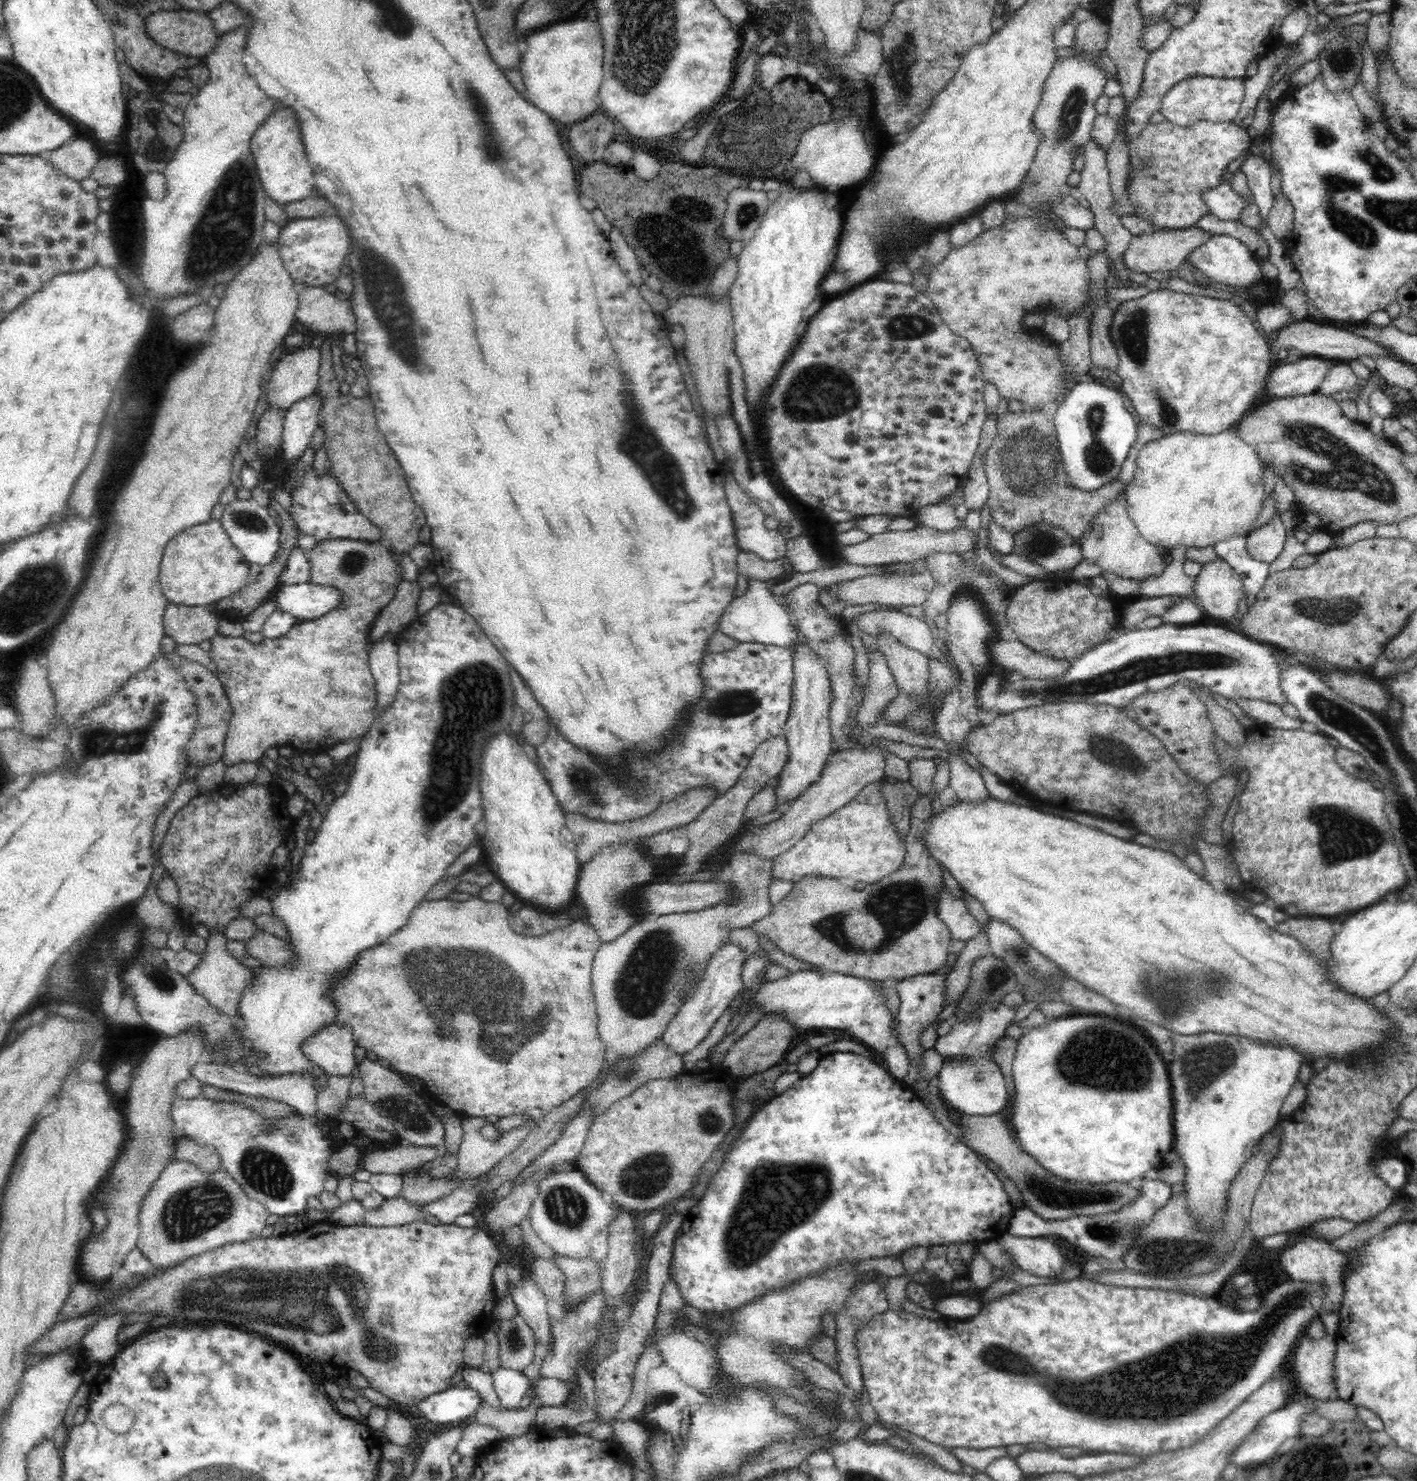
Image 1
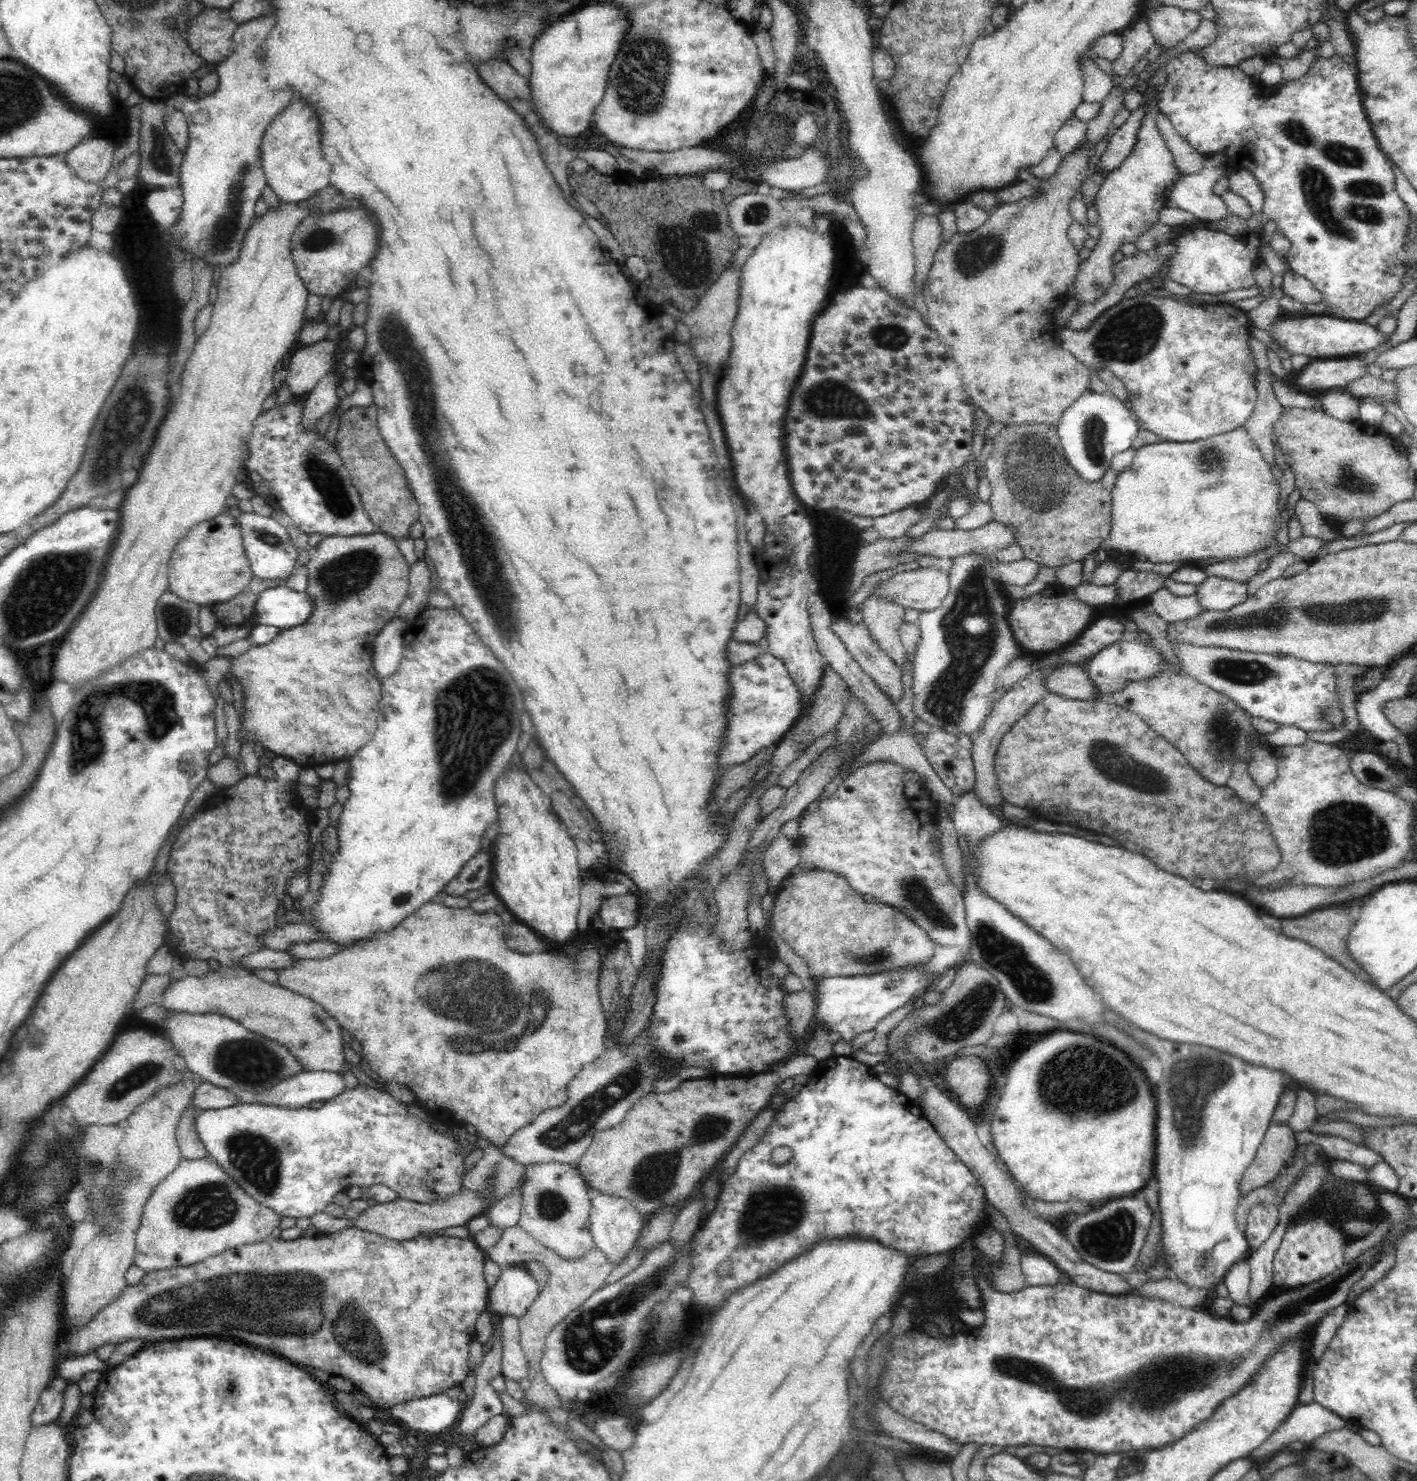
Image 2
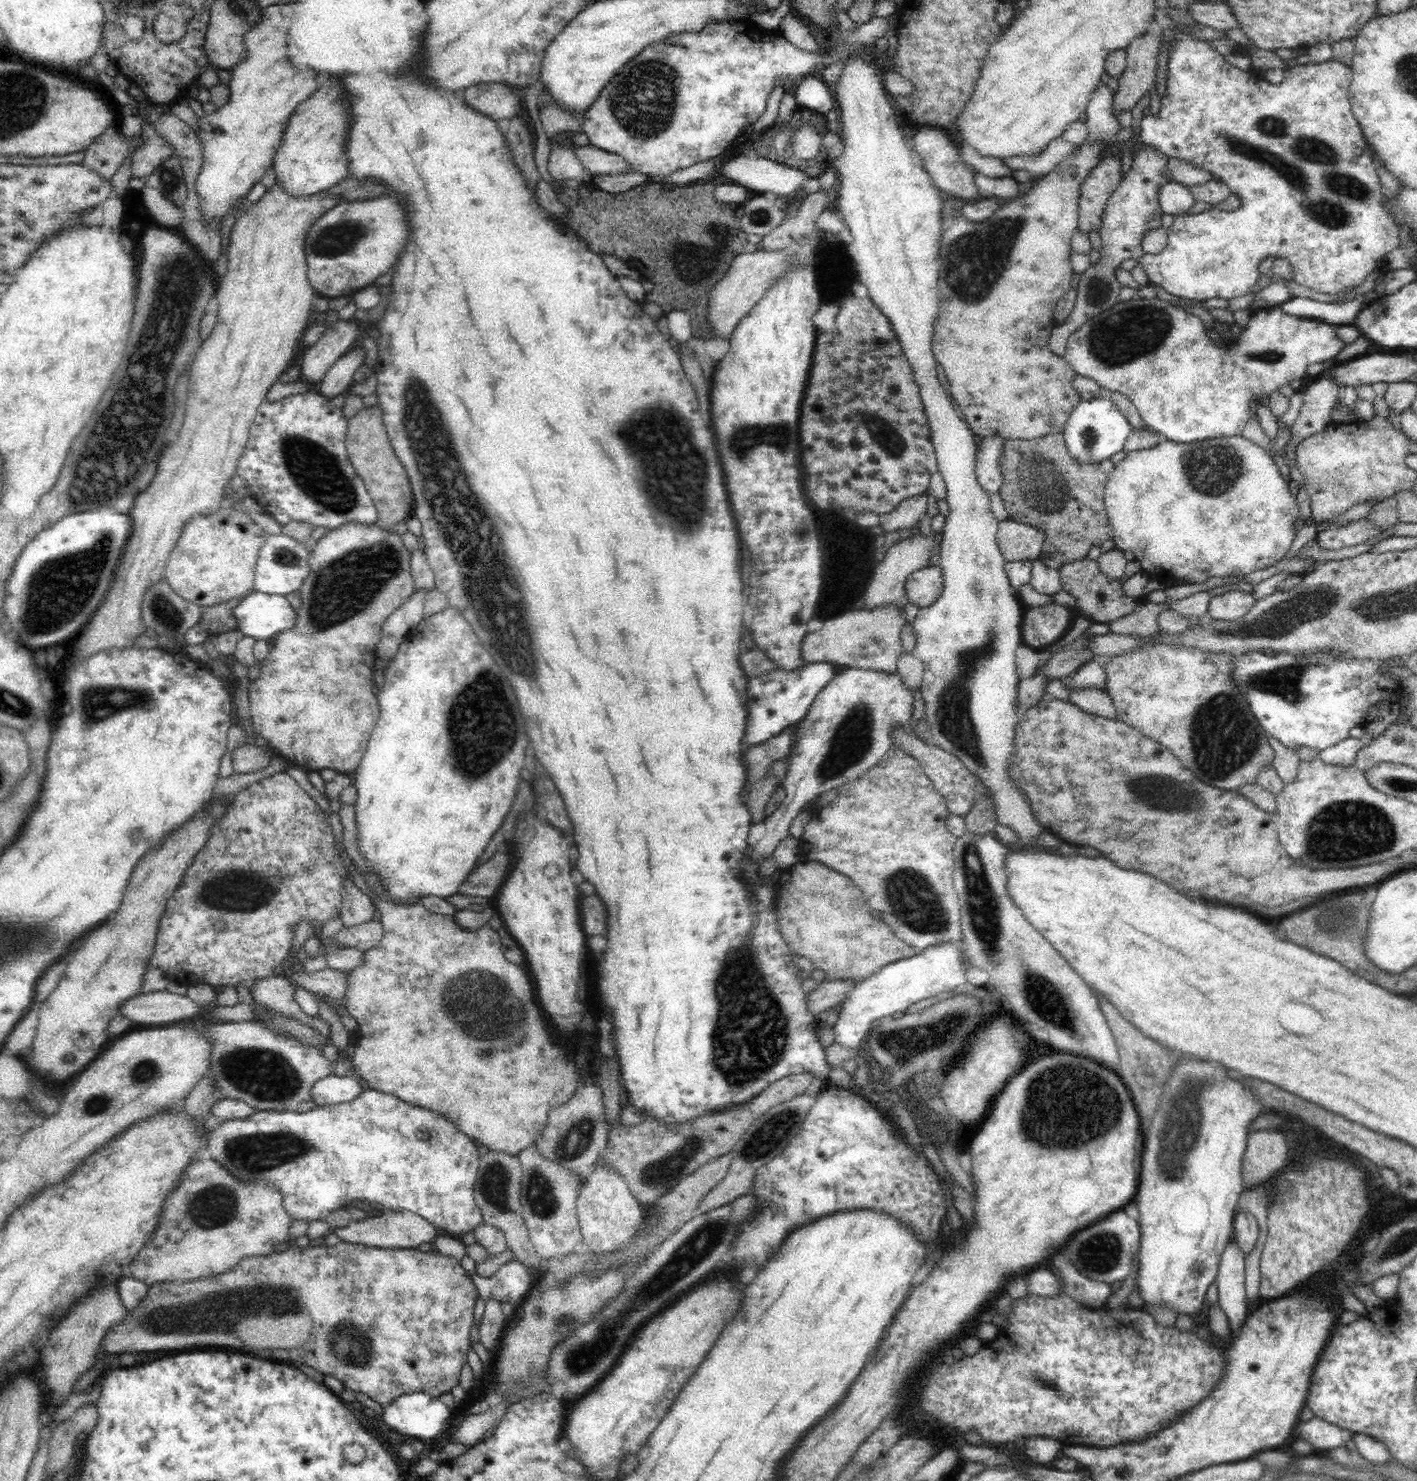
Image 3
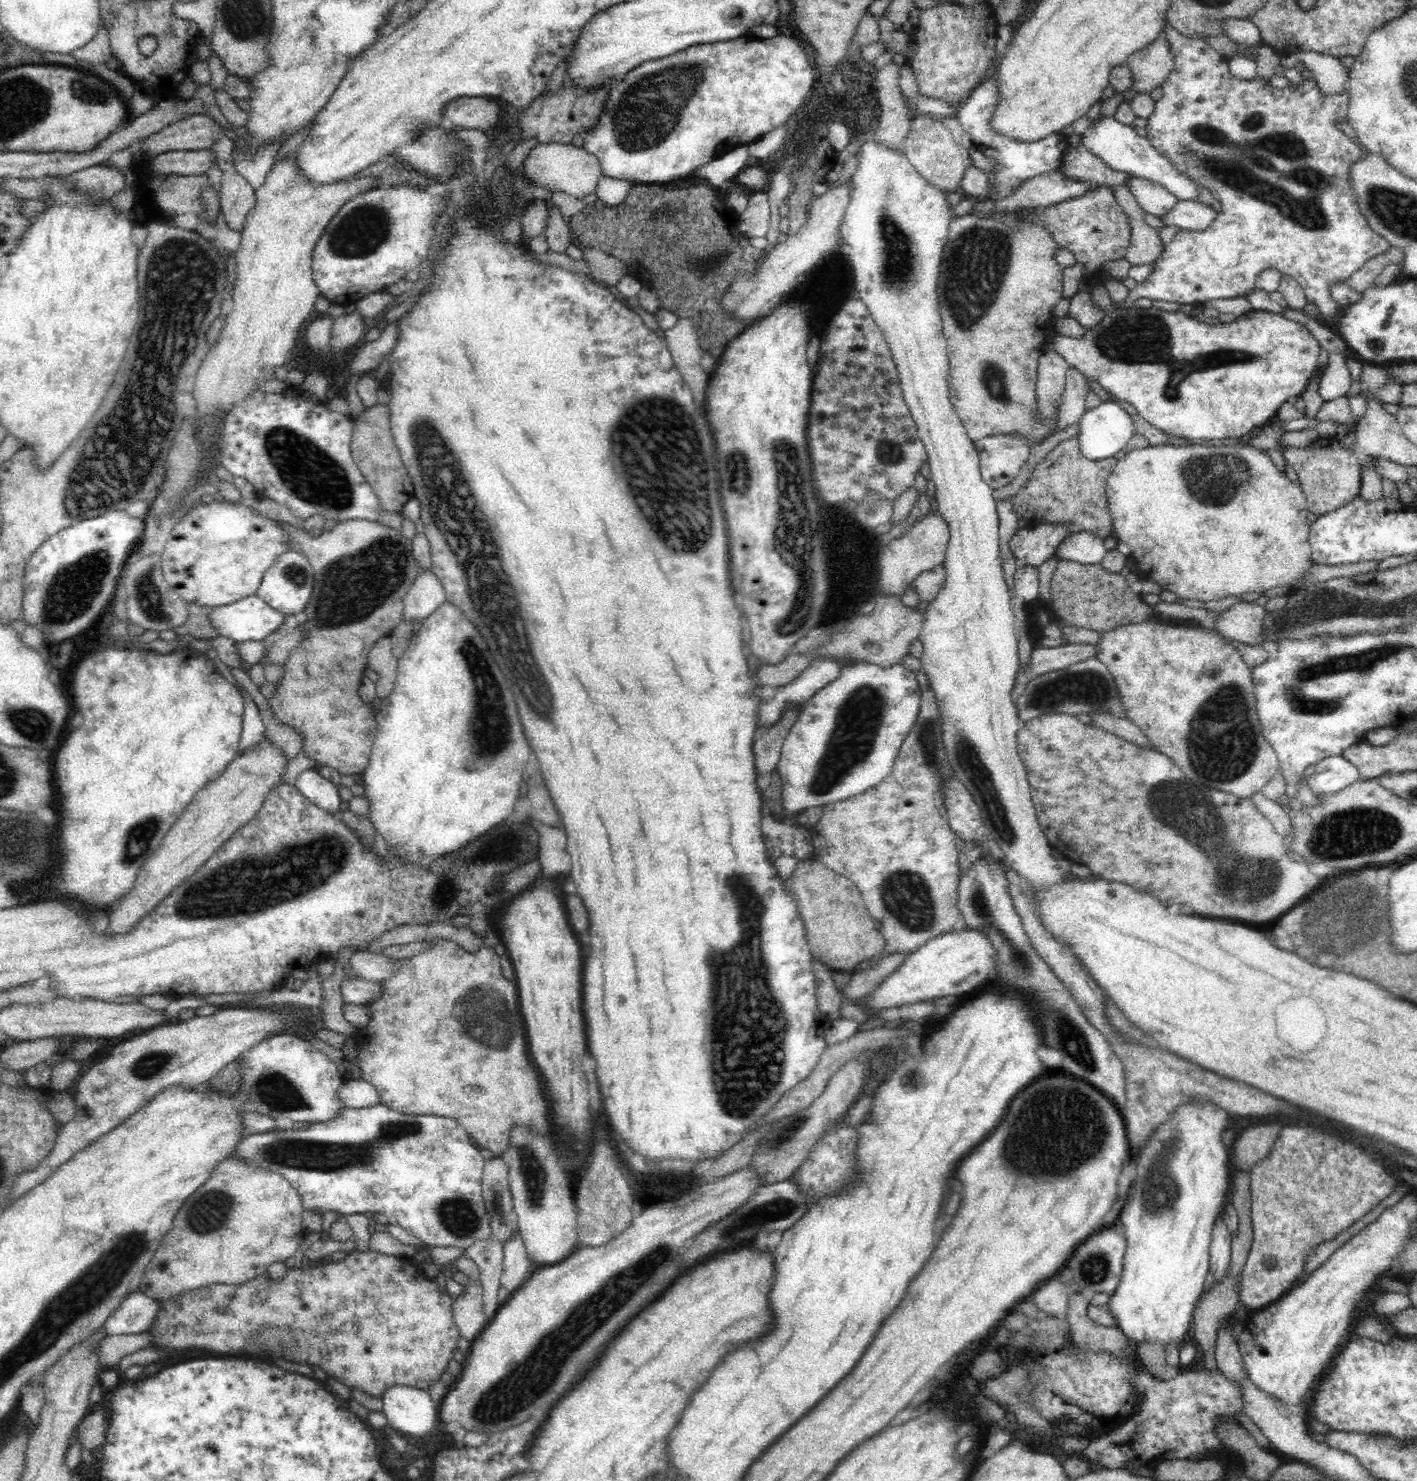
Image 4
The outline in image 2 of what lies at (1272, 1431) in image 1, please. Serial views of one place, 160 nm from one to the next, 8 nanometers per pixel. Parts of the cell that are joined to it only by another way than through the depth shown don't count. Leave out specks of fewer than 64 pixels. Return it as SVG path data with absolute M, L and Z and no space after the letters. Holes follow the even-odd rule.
M1298 1404L1295 1410L1284 1420L1274 1431L1270 1438L1267 1438L1260 1446L1250 1452L1249 1459L1274 1457L1279 1451L1288 1449L1288 1444L1299 1440L1310 1447L1318 1437L1344 1429L1345 1421L1339 1418L1334 1412L1330 1413L1326 1408L1320 1407L1320 1404Z

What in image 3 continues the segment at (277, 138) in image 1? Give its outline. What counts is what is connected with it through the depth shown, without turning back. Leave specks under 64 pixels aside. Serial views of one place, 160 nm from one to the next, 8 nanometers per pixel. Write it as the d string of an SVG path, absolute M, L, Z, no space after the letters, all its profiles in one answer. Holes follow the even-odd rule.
M336 78L324 80L320 90L301 102L291 114L274 158L275 180L290 196L304 197L327 191L347 177L349 153L346 147L349 146L353 111L349 109L344 92Z

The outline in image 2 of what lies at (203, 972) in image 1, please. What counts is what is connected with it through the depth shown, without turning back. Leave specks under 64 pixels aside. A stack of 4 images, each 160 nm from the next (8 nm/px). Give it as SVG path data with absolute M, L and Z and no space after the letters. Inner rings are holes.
M244 967L220 968L216 972L210 970L210 974L204 978L186 976L184 980L171 982L162 992L160 1005L173 1011L221 1014L231 1018L246 1030L282 1044L308 1071L338 1073L345 1062L339 1022L327 1010L320 1009L304 995L250 976Z

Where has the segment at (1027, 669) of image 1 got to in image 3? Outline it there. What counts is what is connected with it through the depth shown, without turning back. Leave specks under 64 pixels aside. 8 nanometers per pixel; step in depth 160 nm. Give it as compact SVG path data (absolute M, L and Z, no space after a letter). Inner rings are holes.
M1076 688L1070 693L1070 701L1086 714L1099 715L1102 718L1120 720L1107 691L1092 688Z

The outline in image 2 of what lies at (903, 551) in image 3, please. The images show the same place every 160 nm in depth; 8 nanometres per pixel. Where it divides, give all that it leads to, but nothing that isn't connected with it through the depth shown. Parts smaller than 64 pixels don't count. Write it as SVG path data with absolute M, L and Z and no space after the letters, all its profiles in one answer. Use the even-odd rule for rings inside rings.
M870 595L861 604L863 622L880 648L900 667L906 660L906 647L899 637L899 628L904 624L904 610L889 598Z

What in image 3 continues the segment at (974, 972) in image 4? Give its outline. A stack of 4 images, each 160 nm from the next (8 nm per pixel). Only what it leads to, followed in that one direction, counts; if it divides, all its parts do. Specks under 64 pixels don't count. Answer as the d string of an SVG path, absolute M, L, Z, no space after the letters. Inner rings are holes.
M942 942L914 956L891 962L870 978L858 981L843 1000L842 1008L838 1008L839 1018L832 1026L833 1042L846 1049L858 1049L864 1034L872 1029L870 1024L874 1024L874 1020L882 1021L882 1016L891 1017L896 1012L903 1012L920 1000L968 987L966 958L961 954L962 946Z

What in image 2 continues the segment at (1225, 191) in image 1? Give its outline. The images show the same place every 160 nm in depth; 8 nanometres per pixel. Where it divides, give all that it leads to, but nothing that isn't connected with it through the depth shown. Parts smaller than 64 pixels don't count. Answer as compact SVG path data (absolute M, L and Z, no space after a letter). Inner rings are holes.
M1206 157L1204 168L1199 173L1190 176L1181 174L1173 182L1168 196L1171 206L1176 206L1204 222L1223 220L1224 216L1228 216L1229 210L1224 201L1212 193L1212 188L1230 171L1224 157Z

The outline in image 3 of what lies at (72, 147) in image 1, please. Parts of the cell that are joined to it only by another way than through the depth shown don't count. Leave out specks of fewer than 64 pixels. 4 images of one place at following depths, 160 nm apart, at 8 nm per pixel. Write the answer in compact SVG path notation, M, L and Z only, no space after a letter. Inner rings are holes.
M141 137L122 140L104 140L92 143L85 151L83 165L94 170L102 178L111 179L126 159L130 159L143 145Z

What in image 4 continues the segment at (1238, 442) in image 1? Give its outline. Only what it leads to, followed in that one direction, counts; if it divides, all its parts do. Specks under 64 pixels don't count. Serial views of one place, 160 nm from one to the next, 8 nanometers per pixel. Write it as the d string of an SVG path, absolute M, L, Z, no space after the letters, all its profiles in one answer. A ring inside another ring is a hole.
M1172 443L1164 446L1148 446L1145 448L1129 451L1124 458L1117 462L1117 466L1107 478L1109 511L1113 518L1113 536L1124 542L1130 548L1130 559L1138 563L1138 572L1152 578L1158 583L1161 590L1174 592L1177 598L1186 600L1201 600L1209 603L1222 600L1229 596L1240 597L1250 592L1269 594L1271 588L1286 587L1290 592L1302 590L1308 582L1305 578L1312 570L1313 554L1309 541L1309 530L1311 525L1308 518L1309 506L1304 497L1304 492L1298 482L1279 470L1265 454L1264 451L1253 447L1242 448L1233 446L1201 446L1189 445L1187 443Z

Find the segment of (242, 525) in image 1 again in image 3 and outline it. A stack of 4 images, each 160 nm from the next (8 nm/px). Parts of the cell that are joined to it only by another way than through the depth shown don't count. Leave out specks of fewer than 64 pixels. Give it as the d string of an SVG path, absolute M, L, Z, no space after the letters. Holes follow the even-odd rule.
M266 534L265 541L259 550L255 571L254 590L269 595L283 595L300 591L305 578L311 573L311 554L305 544L290 538L288 535L275 536Z

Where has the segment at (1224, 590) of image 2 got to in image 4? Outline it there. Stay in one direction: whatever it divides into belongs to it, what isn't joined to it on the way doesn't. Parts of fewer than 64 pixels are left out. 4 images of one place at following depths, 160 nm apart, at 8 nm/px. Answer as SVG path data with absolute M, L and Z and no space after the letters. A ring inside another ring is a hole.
M1235 603L1228 610L1220 613L1220 618L1215 622L1219 634L1230 641L1237 641L1250 646L1262 645L1261 641L1265 630L1266 611L1256 603Z

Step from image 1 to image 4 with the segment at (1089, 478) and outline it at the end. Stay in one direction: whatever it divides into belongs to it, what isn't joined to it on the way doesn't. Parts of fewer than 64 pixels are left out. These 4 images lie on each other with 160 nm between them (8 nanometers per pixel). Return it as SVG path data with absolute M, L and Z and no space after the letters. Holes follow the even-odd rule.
M1102 401L1100 406L1087 410L1079 420L1080 434L1077 441L1080 442L1081 454L1089 461L1102 461L1114 457L1123 451L1136 433L1131 416L1116 401Z

